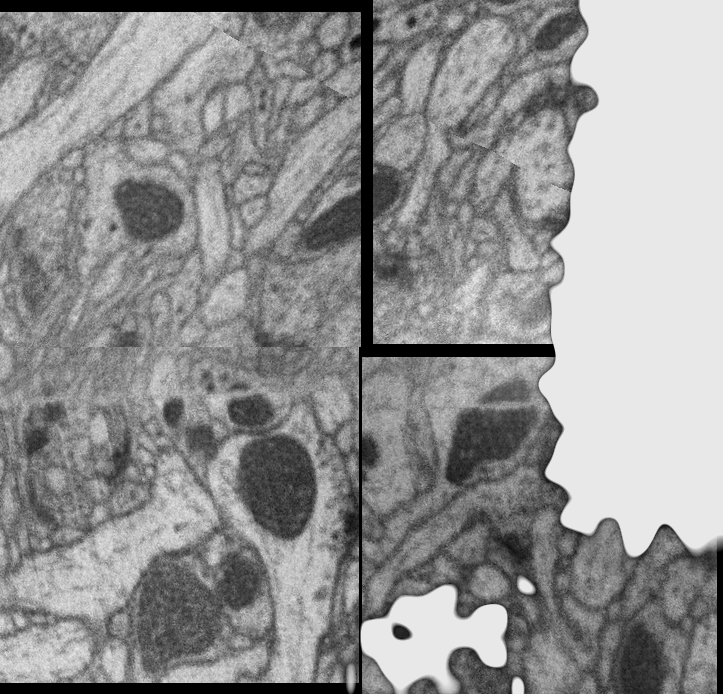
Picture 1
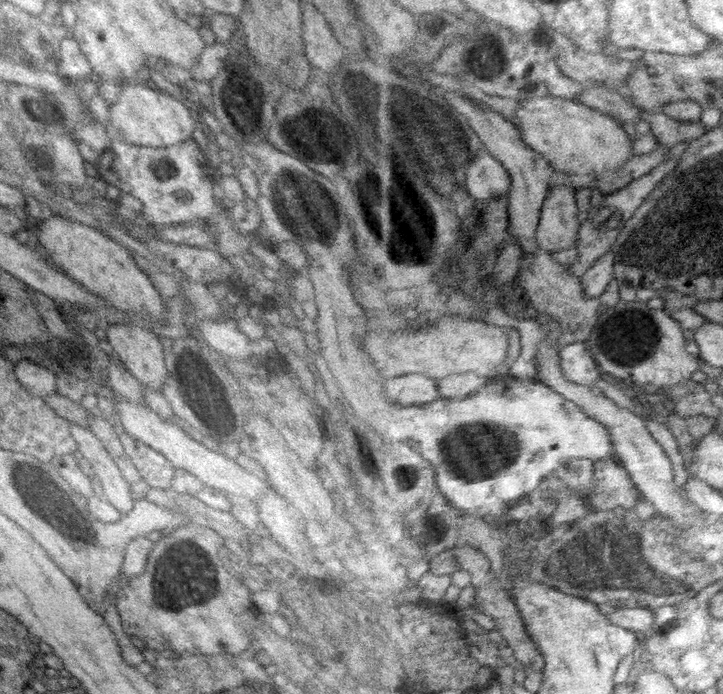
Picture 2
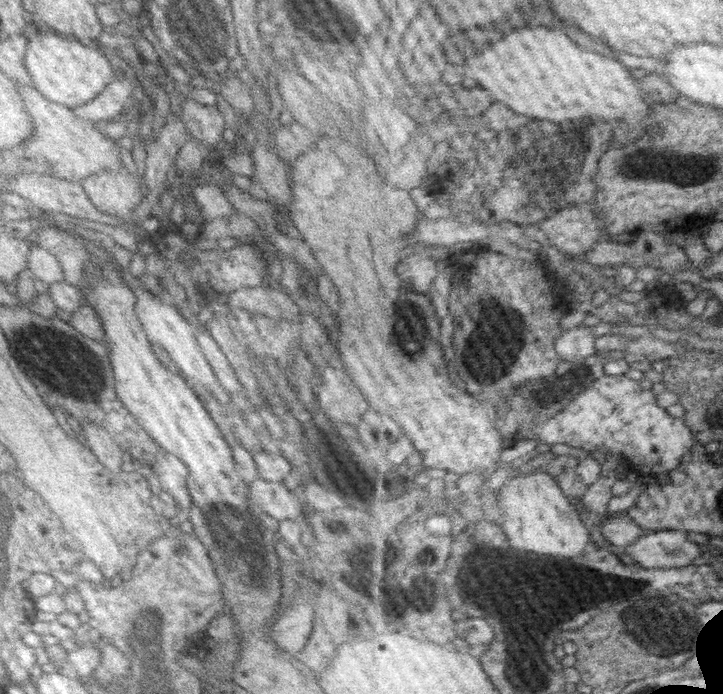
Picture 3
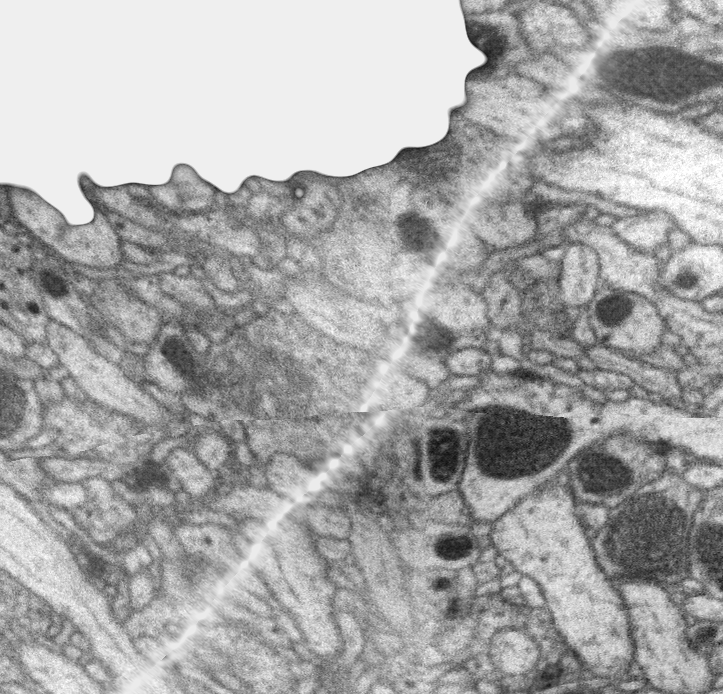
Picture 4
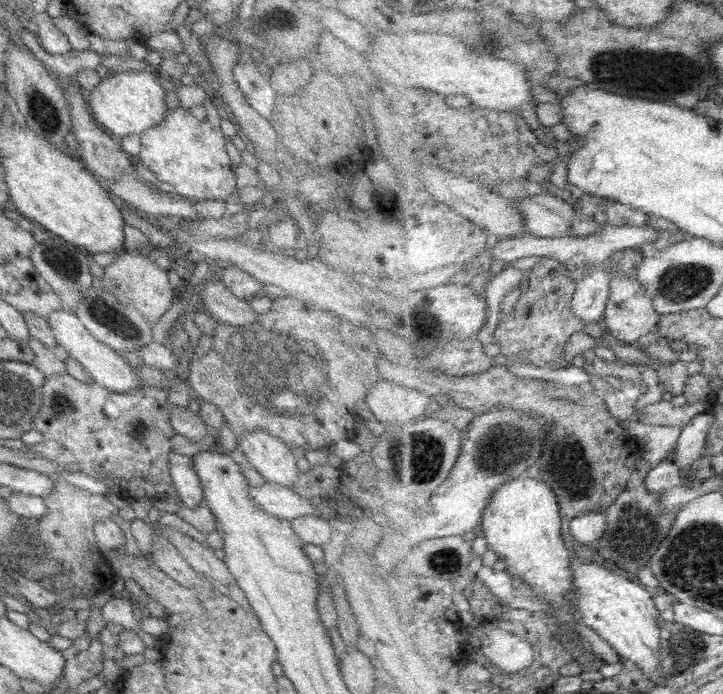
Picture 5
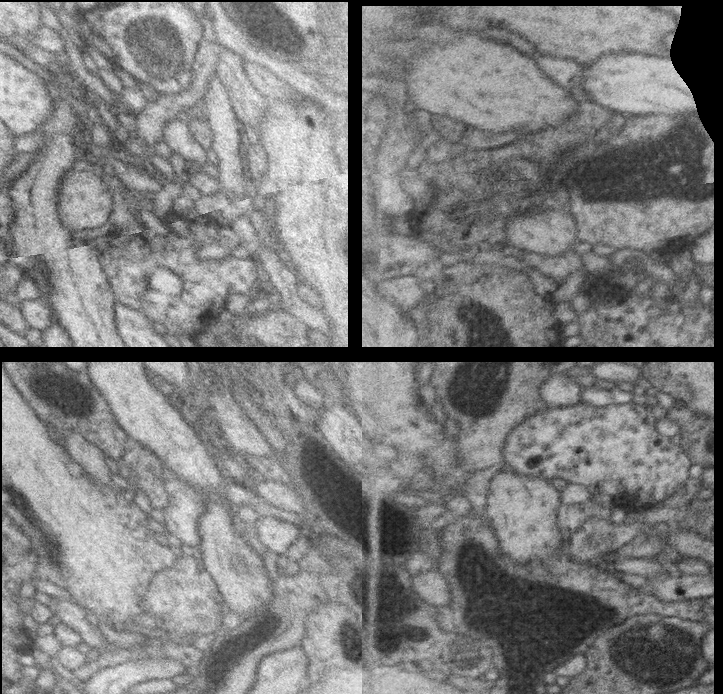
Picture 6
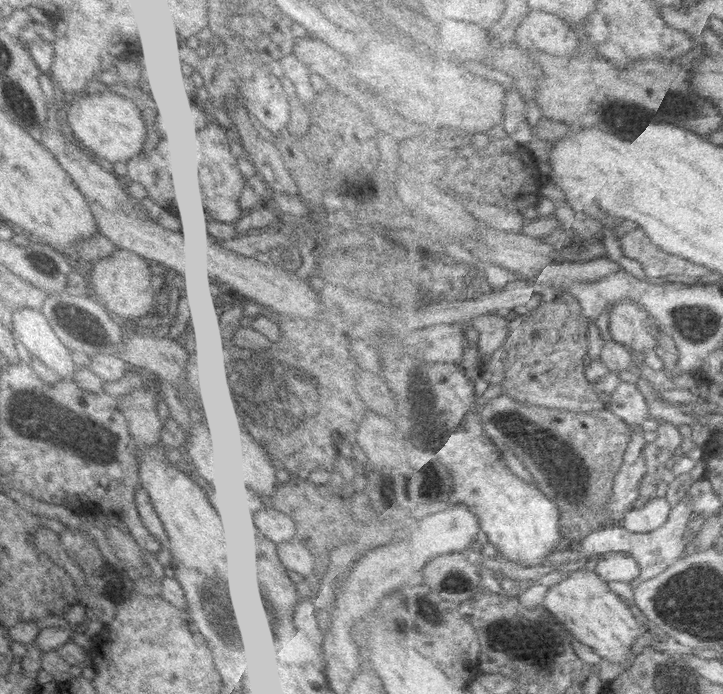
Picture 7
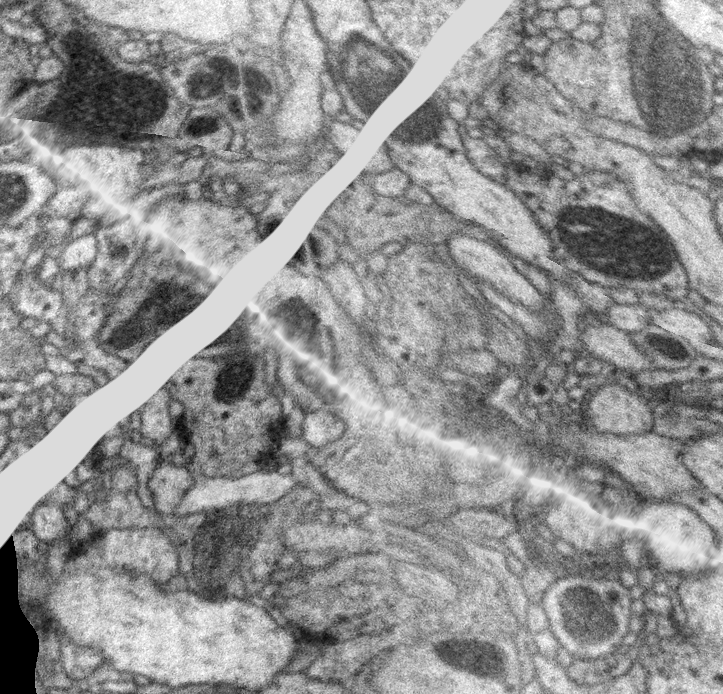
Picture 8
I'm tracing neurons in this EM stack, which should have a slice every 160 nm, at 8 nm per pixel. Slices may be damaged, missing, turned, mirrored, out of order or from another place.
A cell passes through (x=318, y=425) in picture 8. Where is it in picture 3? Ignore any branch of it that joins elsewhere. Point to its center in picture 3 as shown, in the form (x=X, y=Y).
(x=422, y=273)

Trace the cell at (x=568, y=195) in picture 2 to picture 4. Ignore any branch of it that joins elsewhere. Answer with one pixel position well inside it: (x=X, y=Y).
(x=580, y=279)

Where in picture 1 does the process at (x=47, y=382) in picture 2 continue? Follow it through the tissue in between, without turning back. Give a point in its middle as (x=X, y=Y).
(x=328, y=34)

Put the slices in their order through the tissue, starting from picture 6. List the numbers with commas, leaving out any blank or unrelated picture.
6, 3, 8, 7, 5, 4, 1, 2

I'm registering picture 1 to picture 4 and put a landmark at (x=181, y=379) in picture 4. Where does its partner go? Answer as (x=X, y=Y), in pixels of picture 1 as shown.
(x=340, y=205)

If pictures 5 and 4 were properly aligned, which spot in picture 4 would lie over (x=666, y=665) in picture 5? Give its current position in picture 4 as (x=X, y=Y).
(x=684, y=659)

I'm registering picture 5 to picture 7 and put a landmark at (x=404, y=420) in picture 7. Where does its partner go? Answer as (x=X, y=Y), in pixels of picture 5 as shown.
(x=410, y=382)

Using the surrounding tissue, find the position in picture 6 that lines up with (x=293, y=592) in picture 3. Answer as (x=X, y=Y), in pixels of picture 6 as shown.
(x=300, y=624)

